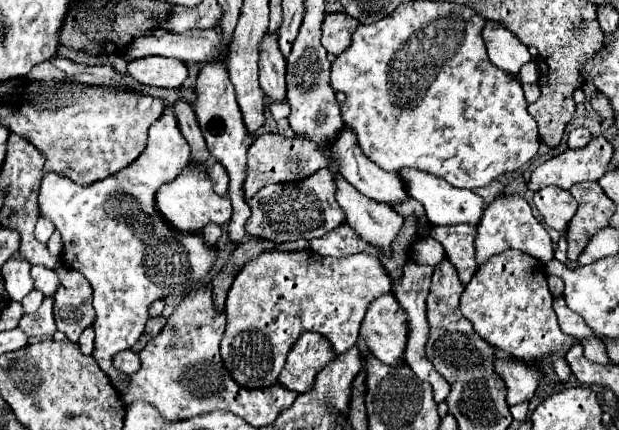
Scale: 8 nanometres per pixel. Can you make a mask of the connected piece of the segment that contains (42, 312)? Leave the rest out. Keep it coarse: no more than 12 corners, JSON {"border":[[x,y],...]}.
{"border":[[53,297],[35,313],[25,313],[19,327],[29,337],[51,337]]}

